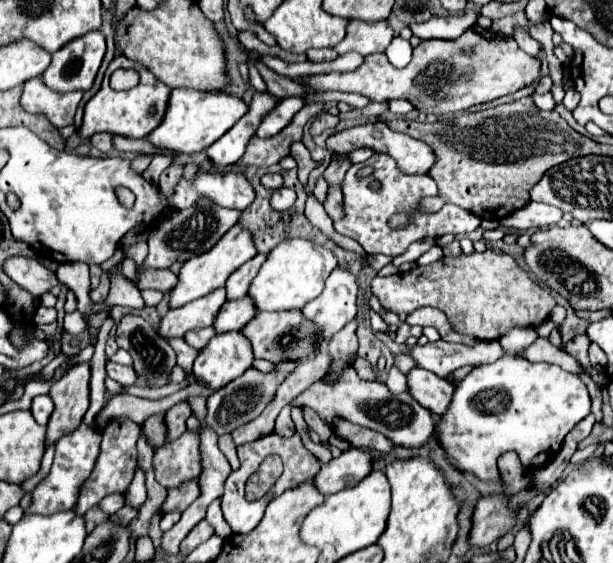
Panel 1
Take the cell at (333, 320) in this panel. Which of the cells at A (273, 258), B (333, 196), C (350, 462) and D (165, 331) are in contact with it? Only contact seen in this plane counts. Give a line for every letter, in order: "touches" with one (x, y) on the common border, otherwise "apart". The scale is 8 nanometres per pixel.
A: touches (322, 290)
B: apart
C: apart
D: apart

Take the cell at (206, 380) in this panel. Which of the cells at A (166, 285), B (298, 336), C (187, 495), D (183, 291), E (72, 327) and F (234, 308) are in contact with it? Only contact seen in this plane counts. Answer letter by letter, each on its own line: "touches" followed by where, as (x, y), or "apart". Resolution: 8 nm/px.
A: apart
B: touches (248, 342)
C: apart
D: apart
E: apart
F: touches (227, 332)

